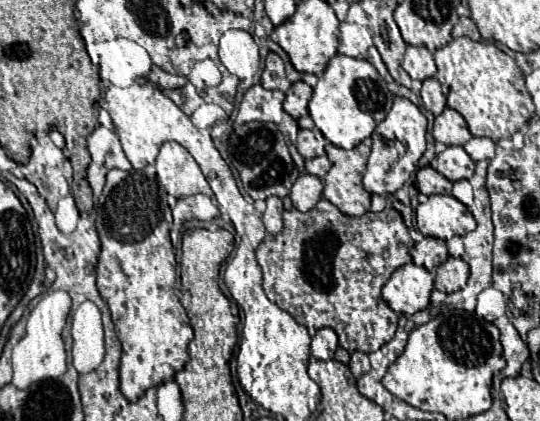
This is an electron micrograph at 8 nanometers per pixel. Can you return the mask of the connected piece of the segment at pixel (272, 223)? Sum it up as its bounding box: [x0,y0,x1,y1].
[264,197,284,235]

